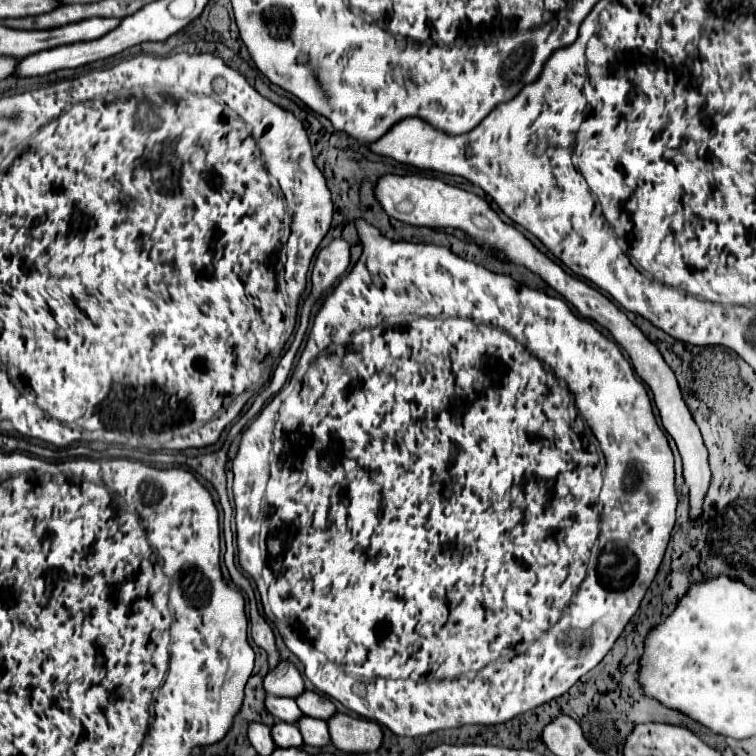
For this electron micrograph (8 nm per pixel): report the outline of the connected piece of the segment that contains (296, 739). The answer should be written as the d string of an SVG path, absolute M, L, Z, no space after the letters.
M275 722L271 728L271 738L279 748L299 748L303 744L303 738L297 730L295 724L287 724L287 722Z

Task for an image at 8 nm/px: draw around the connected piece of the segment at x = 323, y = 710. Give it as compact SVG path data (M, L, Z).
M305 690L303 694L299 694L295 698L297 706L301 712L305 712L305 716L313 716L313 718L321 718L321 720L329 720L331 714L335 714L335 706L329 698L325 698L323 694L317 692L309 692Z

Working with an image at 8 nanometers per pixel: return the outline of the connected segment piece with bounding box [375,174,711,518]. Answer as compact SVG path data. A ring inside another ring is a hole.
M387 174L387 176L383 176L377 182L375 196L377 196L377 200L383 206L383 210L389 216L393 216L393 218L397 218L397 220L401 220L405 224L427 226L427 228L455 228L455 230L463 230L467 234L467 238L471 238L481 248L497 250L497 252L501 250L509 262L525 266L533 274L541 276L553 290L557 290L567 302L571 302L583 318L595 320L597 324L607 328L613 334L615 342L627 350L635 372L651 388L655 406L659 408L659 414L661 414L661 424L669 432L669 436L675 440L675 444L679 448L679 454L683 458L683 476L685 476L685 484L689 488L691 518L697 518L701 514L703 496L705 496L709 480L711 480L711 470L709 470L709 464L707 464L707 450L703 446L701 432L699 432L697 424L693 422L691 412L689 412L689 408L685 406L685 402L681 398L681 390L679 390L679 384L677 384L677 378L675 378L673 370L667 366L667 362L663 362L663 356L659 354L657 346L651 344L643 336L643 332L623 314L623 310L619 310L597 288L589 286L587 282L583 282L583 280L579 280L579 278L575 278L571 274L567 274L557 262L553 262L541 250L537 250L515 226L505 224L499 218L499 214L489 206L487 200L483 200L483 198L471 194L471 192L465 192L465 190L455 188L455 186L449 186L449 184L445 184L445 182L437 180L437 178L423 178L423 176L417 176L417 174L407 174L407 176Z

